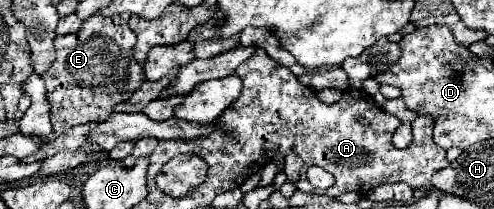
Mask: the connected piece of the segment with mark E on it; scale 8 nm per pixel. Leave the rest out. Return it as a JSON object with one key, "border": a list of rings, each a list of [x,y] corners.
{"border":[[[91,16],[73,34],[55,38],[55,62],[41,78],[47,84],[47,100],[51,104],[53,134],[65,134],[69,128],[107,120],[113,114],[113,106],[129,100],[129,96],[145,82],[145,70],[133,58],[135,32],[127,20],[131,16]]]}

